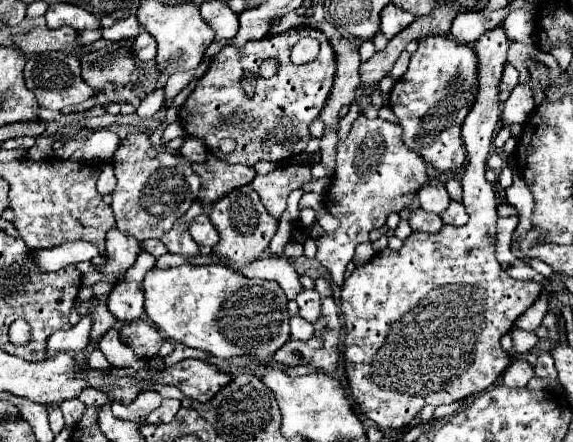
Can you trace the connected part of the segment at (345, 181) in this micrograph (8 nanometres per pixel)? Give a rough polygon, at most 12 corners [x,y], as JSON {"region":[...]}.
{"region":[[360,115],[336,145],[316,259],[342,289],[356,245],[428,175],[398,123]]}

